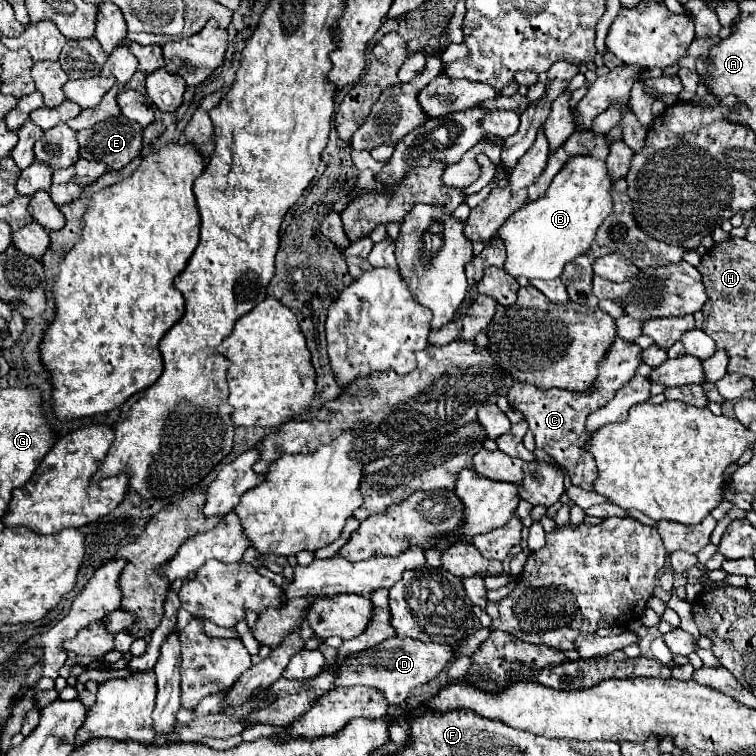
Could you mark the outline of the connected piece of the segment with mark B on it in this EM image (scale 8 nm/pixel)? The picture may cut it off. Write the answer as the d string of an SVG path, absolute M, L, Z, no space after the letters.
M573 156L553 178L547 192L513 212L493 238L499 238L507 250L503 270L513 276L559 278L563 266L587 252L597 228L611 214L611 178L603 160L593 156Z

